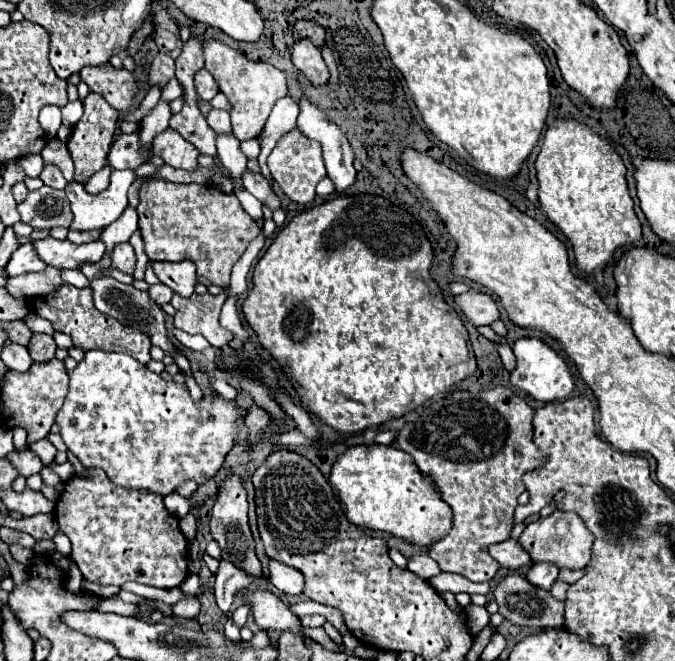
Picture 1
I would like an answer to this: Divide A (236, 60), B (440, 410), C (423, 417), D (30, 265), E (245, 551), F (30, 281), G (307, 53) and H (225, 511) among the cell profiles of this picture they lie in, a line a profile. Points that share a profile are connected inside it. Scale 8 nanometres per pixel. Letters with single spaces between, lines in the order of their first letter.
A
B C
D
E H
F
G

